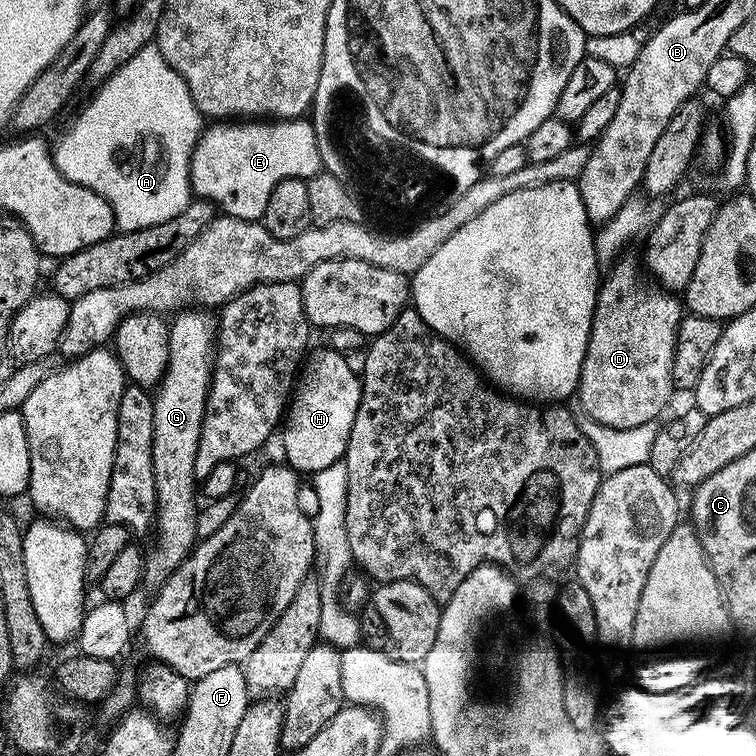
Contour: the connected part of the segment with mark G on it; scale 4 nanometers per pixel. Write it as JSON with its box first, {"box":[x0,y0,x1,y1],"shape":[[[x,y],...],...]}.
{"box":[144,310,218,586],"shape":[[[180,310],[171,317],[170,327],[168,329],[168,365],[164,371],[164,376],[154,392],[152,406],[154,408],[154,442],[152,443],[152,465],[154,466],[154,490],[156,491],[156,514],[154,517],[154,529],[156,528],[156,541],[152,544],[152,549],[147,549],[144,558],[144,580],[150,582],[153,580],[156,586],[159,586],[172,575],[172,571],[182,563],[183,560],[192,553],[192,549],[198,543],[198,537],[195,530],[195,522],[198,511],[196,504],[196,492],[198,496],[198,472],[196,476],[196,455],[200,452],[200,431],[204,428],[204,411],[210,407],[208,399],[208,388],[212,384],[212,366],[214,363],[214,337],[218,327],[213,313],[208,310]]]}

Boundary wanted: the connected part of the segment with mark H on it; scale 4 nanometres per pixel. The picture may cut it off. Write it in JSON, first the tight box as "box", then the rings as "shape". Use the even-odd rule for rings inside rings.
{"box":[280,346,361,470],"shape":[[[324,346],[317,352],[309,351],[303,361],[302,375],[297,377],[280,432],[285,461],[297,470],[302,468],[302,450],[330,450],[340,454],[348,444],[361,392],[361,377],[356,368],[348,365],[348,360],[345,353]]]}

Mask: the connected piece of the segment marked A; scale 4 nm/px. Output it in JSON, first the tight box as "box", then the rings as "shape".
{"box":[54,50,202,232],"shape":[[[159,50],[134,54],[130,62],[95,89],[88,105],[77,114],[68,132],[54,144],[56,169],[70,182],[94,190],[112,207],[116,228],[122,232],[158,226],[182,210],[193,199],[190,158],[202,131],[202,117],[188,98],[188,87],[162,58]]]}

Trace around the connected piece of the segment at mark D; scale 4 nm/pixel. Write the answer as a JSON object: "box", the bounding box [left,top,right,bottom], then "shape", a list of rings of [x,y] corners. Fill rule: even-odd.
{"box":[578,254,682,428],"shape":[[[624,254],[607,270],[599,285],[593,310],[592,332],[580,367],[578,397],[583,415],[611,428],[629,428],[655,421],[674,393],[672,363],[676,331],[682,319],[682,304],[672,292],[660,287],[642,271],[642,264]]]}

